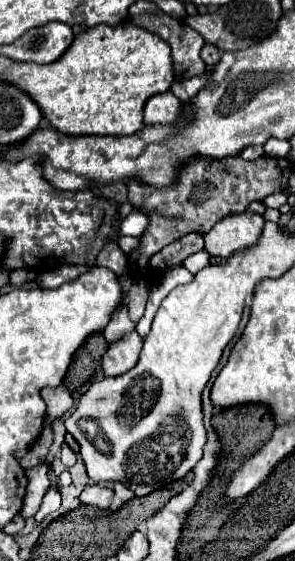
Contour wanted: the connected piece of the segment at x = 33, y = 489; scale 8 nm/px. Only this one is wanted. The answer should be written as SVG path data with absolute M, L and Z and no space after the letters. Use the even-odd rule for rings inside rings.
M40 464L36 468L28 468L26 470L28 488L26 488L26 498L24 498L24 506L22 506L22 516L24 518L34 516L38 512L38 508L40 508L42 496L46 492L46 488L50 486L46 472L48 472L46 464Z

